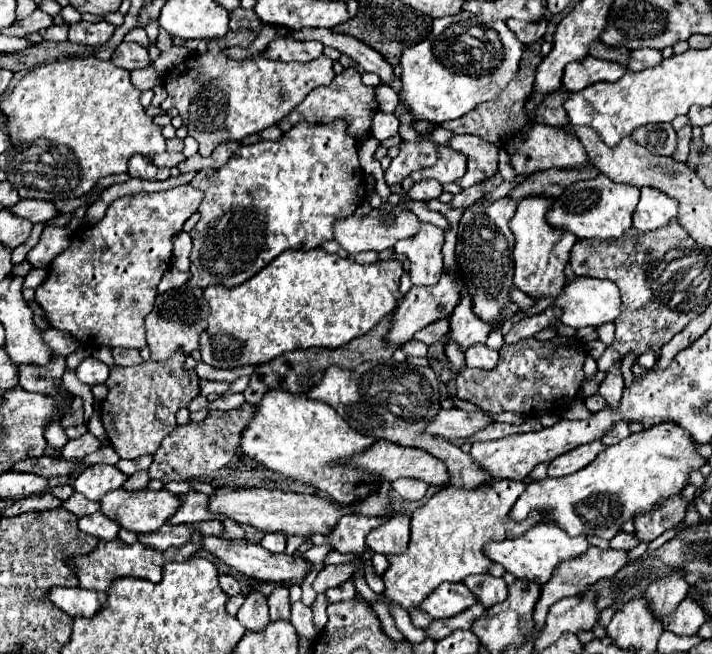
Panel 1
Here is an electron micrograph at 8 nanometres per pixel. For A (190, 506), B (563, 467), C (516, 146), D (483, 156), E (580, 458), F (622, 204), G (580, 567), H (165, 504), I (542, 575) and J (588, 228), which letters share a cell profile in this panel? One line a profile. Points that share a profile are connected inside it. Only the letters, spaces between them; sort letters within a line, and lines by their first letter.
A
B E
C
D
F J
G
H
I

